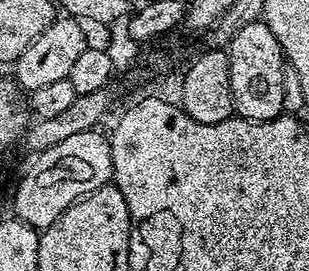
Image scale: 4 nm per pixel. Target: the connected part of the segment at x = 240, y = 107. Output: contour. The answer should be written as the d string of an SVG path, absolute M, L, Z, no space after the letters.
M261 19L247 23L228 41L227 52L234 114L238 117L244 117L246 121L270 121L282 116L285 113L283 107L283 71L287 67L287 62L285 54L281 51L279 39L275 39L271 27L267 27L264 20Z

